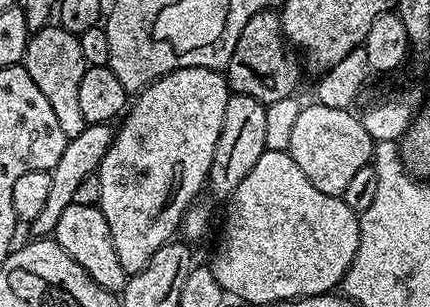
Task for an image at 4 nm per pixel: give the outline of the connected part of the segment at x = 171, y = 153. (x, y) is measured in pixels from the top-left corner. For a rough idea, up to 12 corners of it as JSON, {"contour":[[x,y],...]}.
{"contour":[[220,70],[140,89],[97,174],[117,259],[141,271],[204,192]]}

